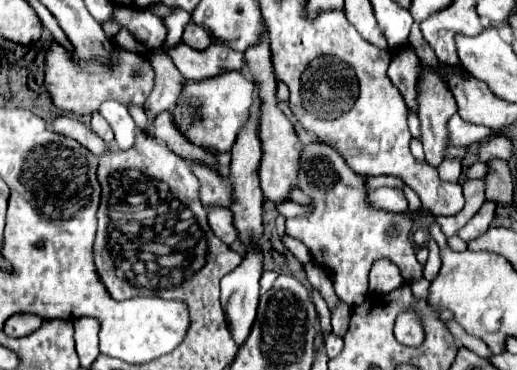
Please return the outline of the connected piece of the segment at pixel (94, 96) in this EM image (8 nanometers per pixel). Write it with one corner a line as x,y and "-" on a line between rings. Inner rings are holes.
106,19
100,25
116,53
116,65
112,65
112,69
104,69
104,65
92,65
92,61
80,61
76,55
66,51
66,47
60,45
58,41
50,43
46,61
44,61
44,65
46,65
44,87
50,93
54,107
74,113
74,115
92,115
108,99
120,101
122,105
140,105
140,107
148,99
148,95
154,87
154,69
152,69
150,61
146,57
126,51
114,43
116,33
120,31
120,25
116,25
116,21

